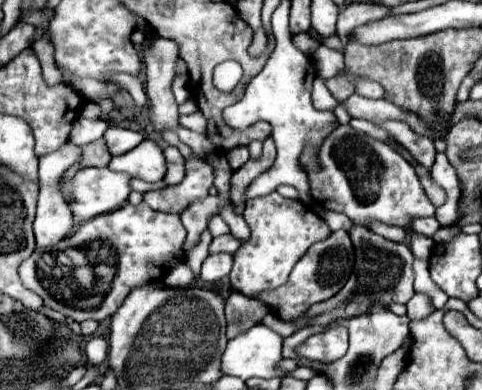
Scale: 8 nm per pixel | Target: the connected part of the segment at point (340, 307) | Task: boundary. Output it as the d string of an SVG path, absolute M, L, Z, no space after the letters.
M353 226L349 236L355 246L355 268L353 268L347 284L339 290L339 294L335 294L327 302L317 302L315 306L307 308L307 314L295 318L295 322L283 322L279 316L267 314L263 318L265 326L275 330L279 336L287 338L309 324L329 326L341 318L353 318L353 314L365 314L373 306L387 308L391 302L407 304L407 300L415 294L413 292L413 270L411 270L411 264L415 258L411 254L409 246L391 242L391 240L387 240L387 238L383 238L363 226Z

